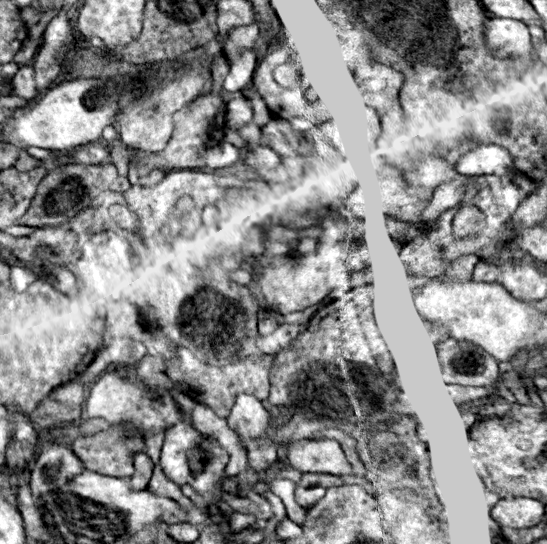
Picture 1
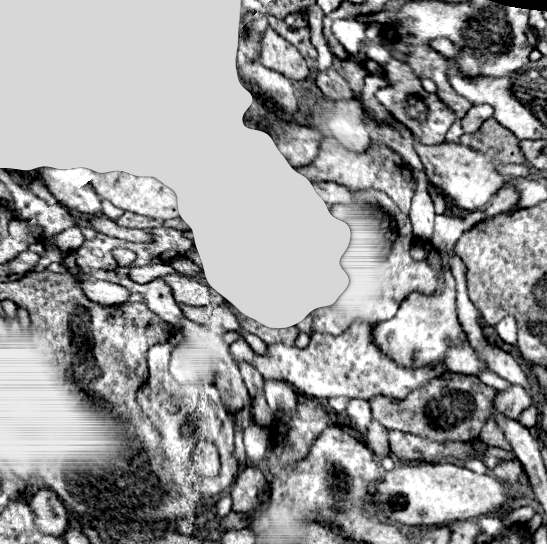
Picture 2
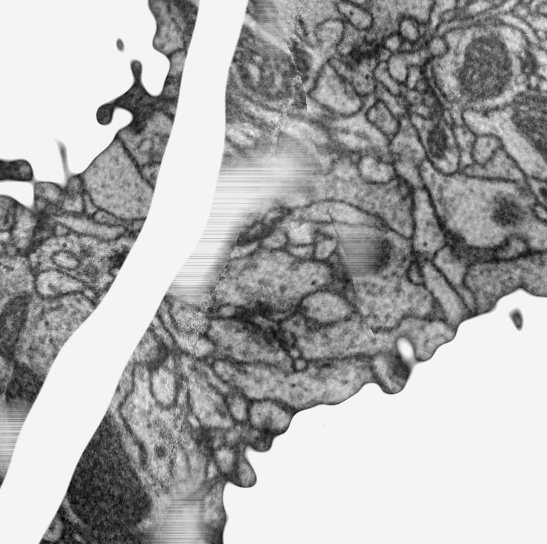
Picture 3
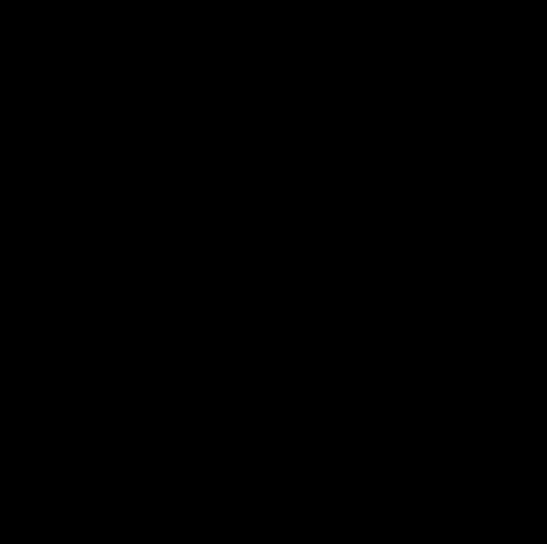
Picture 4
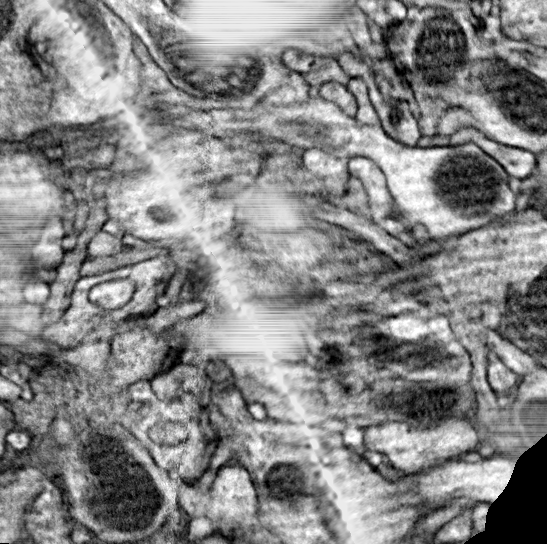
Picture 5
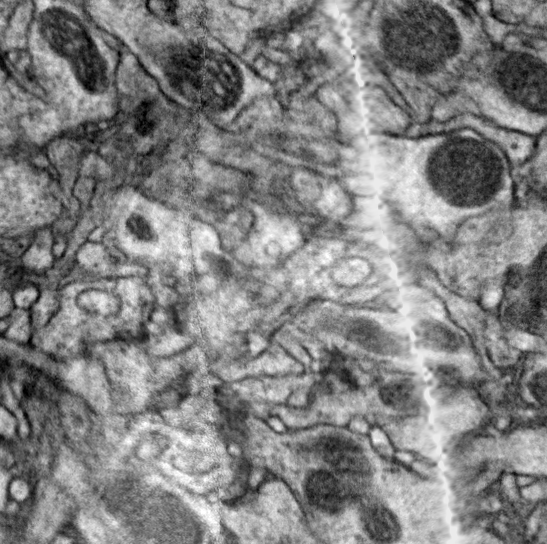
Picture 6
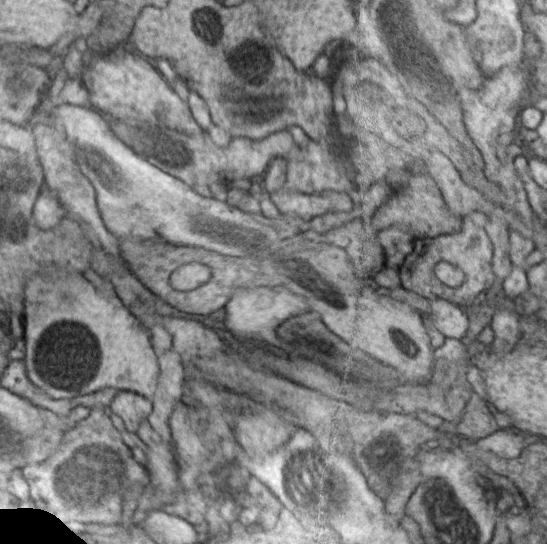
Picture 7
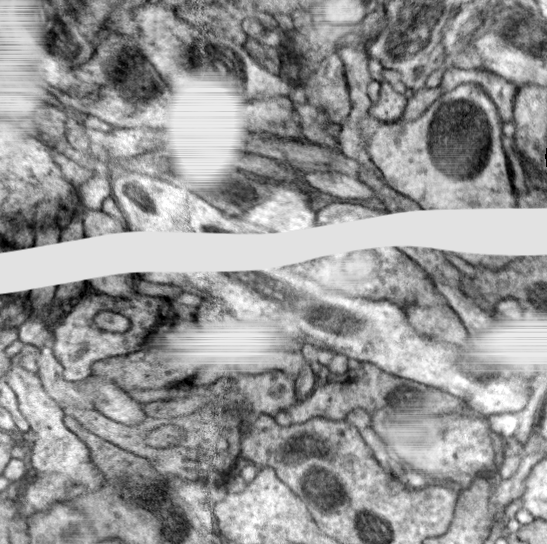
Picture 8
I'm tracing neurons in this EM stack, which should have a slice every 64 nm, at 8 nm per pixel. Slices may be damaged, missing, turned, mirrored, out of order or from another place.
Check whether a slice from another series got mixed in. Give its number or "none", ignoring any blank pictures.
none

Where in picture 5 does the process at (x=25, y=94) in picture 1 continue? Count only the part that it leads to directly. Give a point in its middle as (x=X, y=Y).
(x=458, y=531)

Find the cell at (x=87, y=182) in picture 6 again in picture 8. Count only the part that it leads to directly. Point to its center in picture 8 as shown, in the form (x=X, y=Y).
(x=78, y=139)

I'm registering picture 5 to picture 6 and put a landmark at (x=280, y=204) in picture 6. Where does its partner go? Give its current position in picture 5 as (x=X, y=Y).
(x=289, y=184)

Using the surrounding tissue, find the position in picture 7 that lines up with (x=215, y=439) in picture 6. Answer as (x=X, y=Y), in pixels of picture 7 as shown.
(x=357, y=121)

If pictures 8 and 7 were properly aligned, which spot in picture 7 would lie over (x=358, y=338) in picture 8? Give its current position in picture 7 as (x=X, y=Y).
(x=212, y=218)

